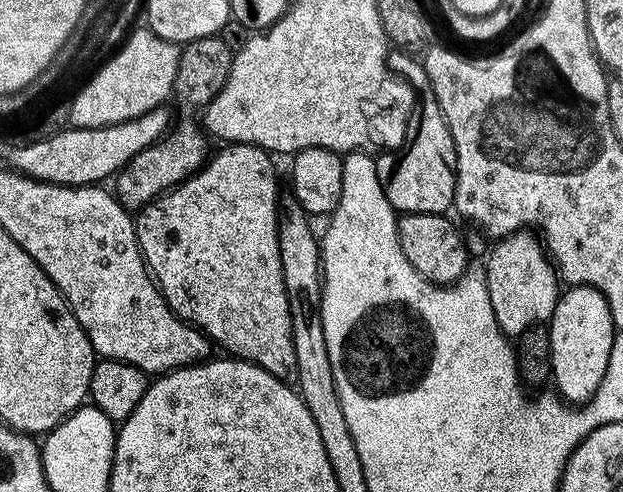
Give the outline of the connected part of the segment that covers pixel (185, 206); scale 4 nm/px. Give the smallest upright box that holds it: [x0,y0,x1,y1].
[134,144,297,382]

